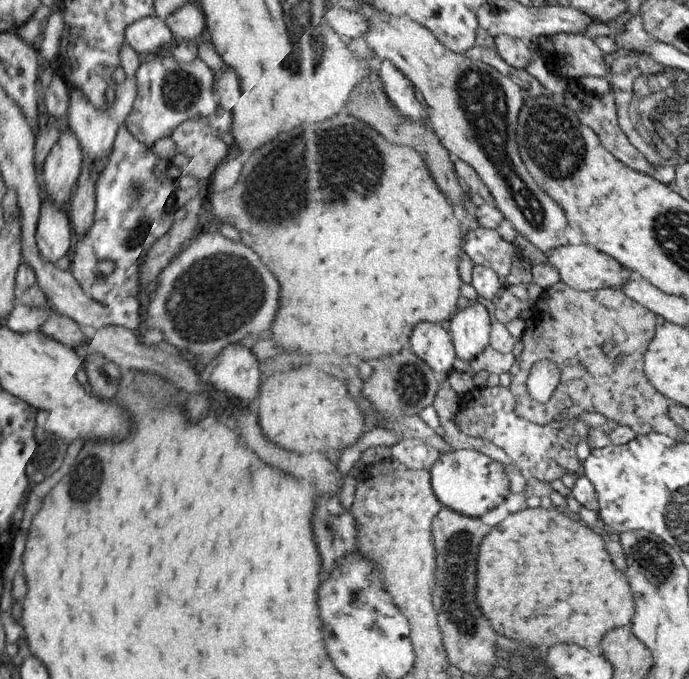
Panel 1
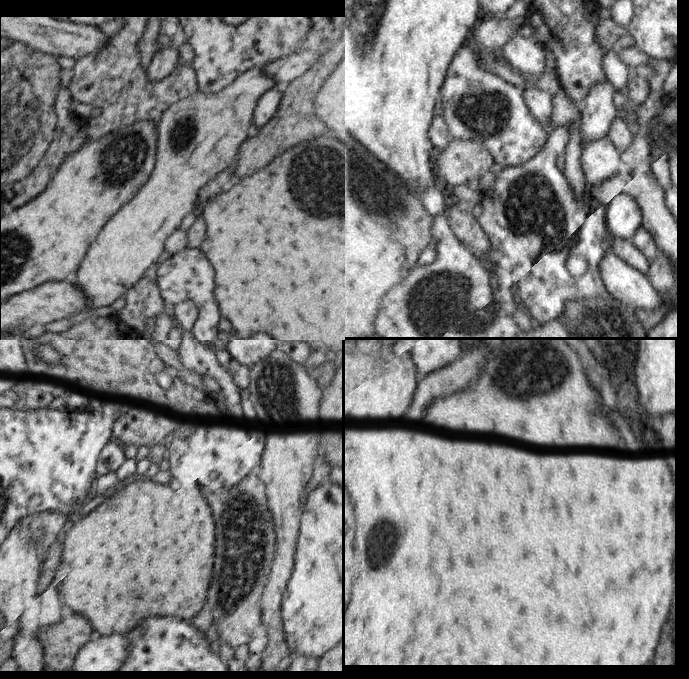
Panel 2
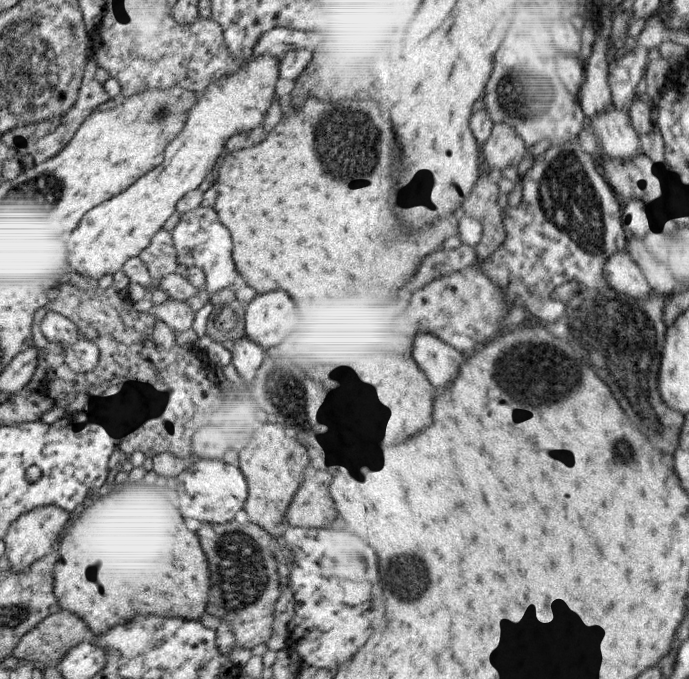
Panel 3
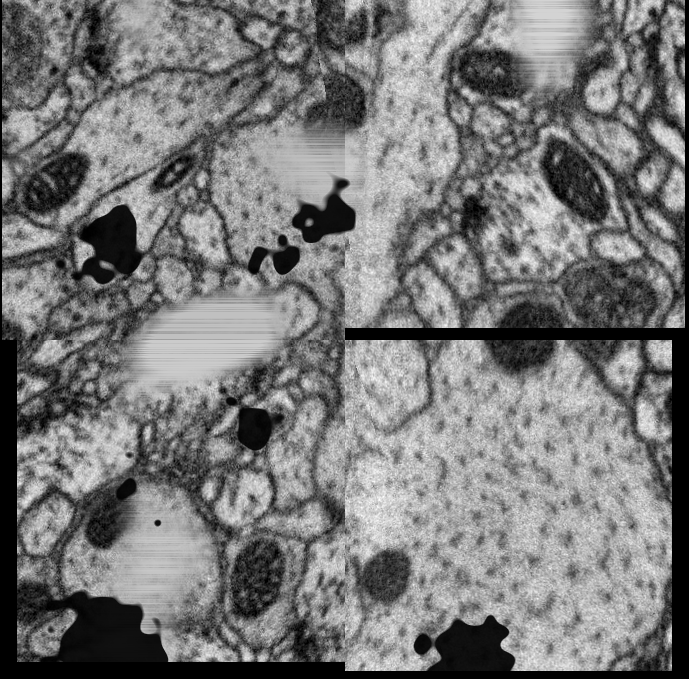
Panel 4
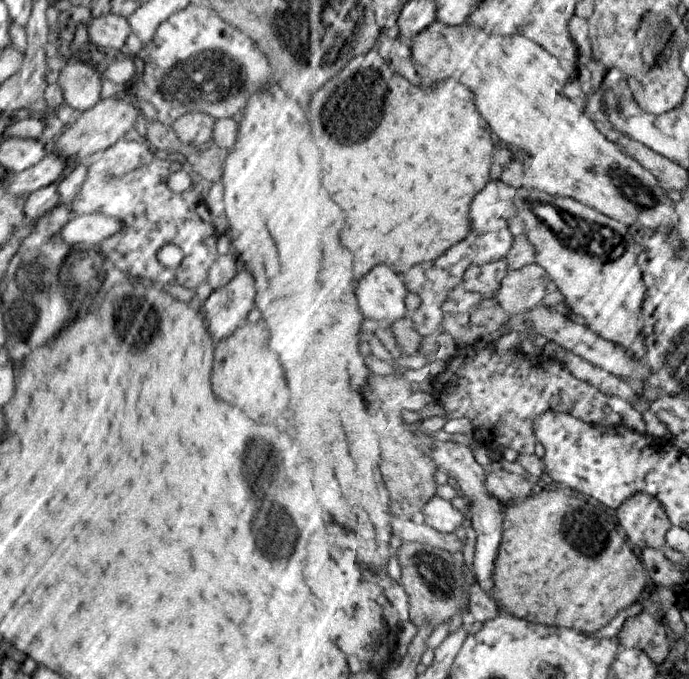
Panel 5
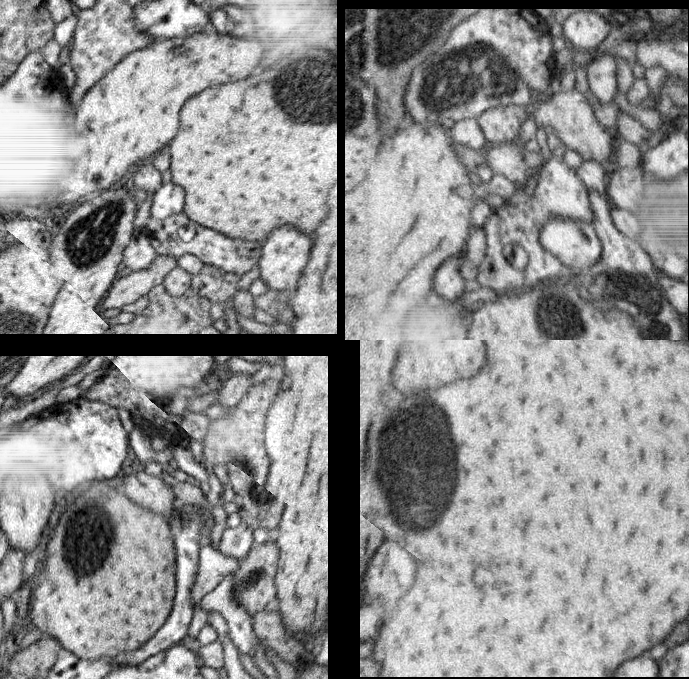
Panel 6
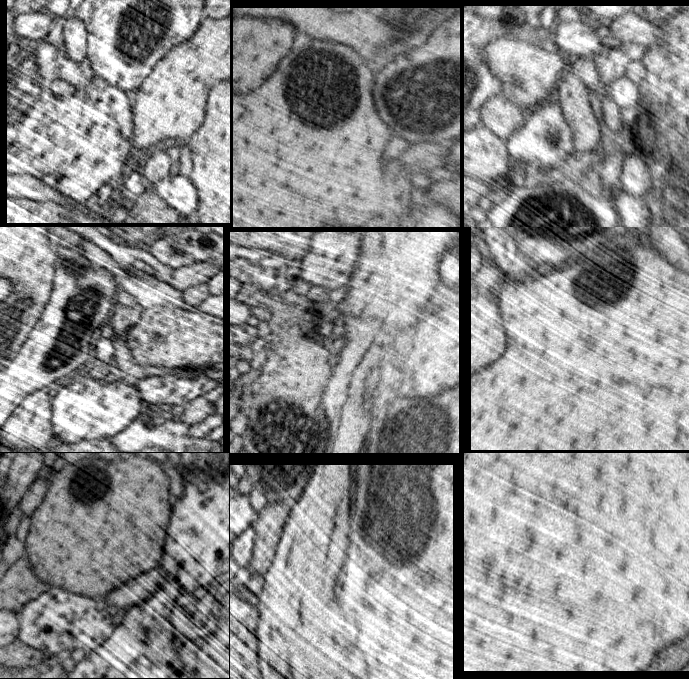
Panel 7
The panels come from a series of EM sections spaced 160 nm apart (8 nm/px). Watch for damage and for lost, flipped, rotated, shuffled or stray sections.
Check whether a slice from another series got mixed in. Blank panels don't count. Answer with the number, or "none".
none

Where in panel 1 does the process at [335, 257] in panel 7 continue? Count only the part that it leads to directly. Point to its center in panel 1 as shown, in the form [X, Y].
[434, 343]

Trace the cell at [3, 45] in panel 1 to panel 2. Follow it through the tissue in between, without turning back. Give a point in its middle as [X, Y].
[624, 215]

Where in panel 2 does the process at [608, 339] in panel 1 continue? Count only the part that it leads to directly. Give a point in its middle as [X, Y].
[106, 357]

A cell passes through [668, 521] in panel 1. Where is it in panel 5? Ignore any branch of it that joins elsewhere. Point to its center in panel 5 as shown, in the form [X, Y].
[609, 463]

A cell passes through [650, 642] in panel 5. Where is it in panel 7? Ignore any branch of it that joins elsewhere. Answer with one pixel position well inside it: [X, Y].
[18, 586]

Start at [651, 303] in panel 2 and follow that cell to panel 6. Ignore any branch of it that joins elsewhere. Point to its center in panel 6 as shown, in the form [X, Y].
[578, 246]

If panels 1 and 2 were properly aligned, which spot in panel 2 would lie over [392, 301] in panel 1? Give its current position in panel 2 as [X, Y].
[285, 327]

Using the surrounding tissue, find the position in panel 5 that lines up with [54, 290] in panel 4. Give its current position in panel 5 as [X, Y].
[649, 305]

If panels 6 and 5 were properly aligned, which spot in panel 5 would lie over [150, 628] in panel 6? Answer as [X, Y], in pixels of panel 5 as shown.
[527, 601]

